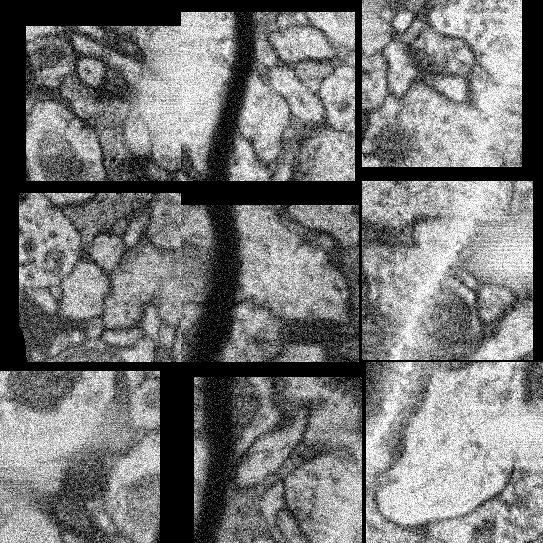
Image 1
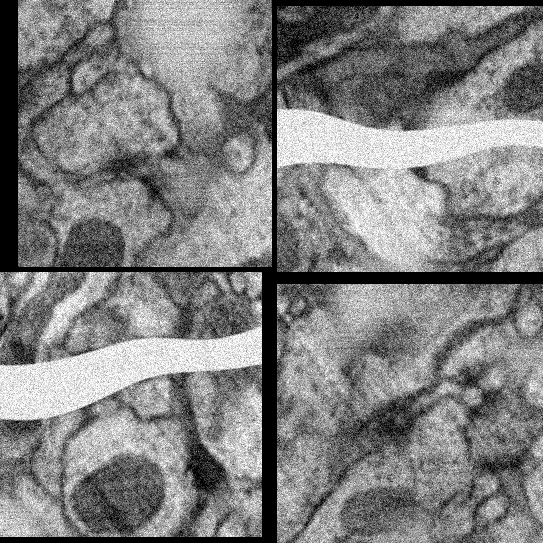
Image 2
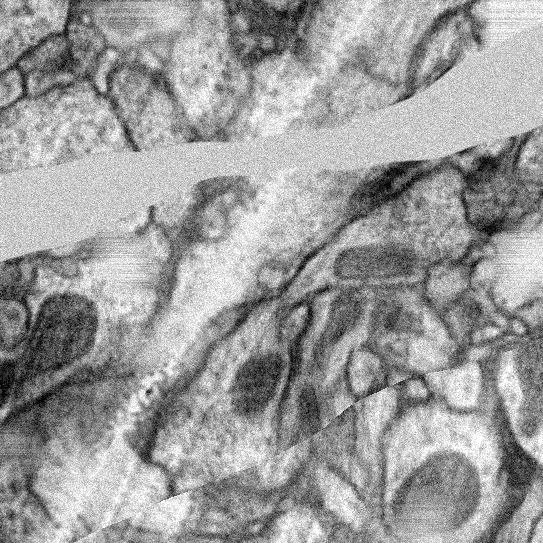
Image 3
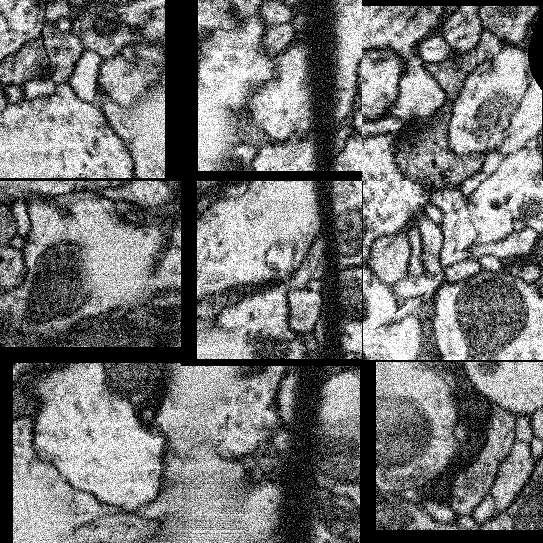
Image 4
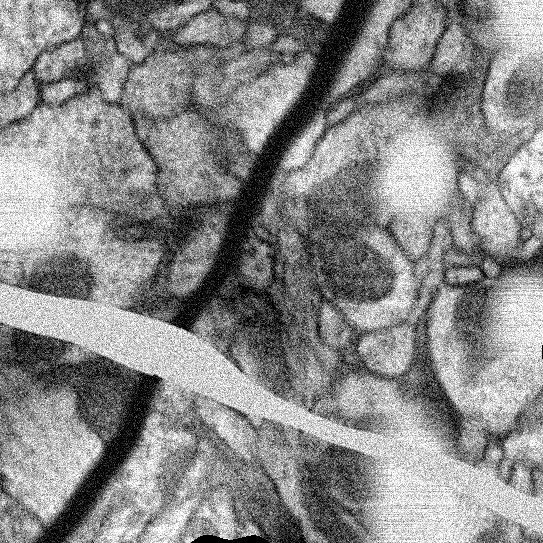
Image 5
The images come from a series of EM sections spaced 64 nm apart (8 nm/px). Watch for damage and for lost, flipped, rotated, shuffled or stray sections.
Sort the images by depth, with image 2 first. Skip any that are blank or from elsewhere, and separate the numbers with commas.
2, 3, 4, 5, 1

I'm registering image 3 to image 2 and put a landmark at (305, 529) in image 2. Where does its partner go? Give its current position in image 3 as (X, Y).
(297, 275)

